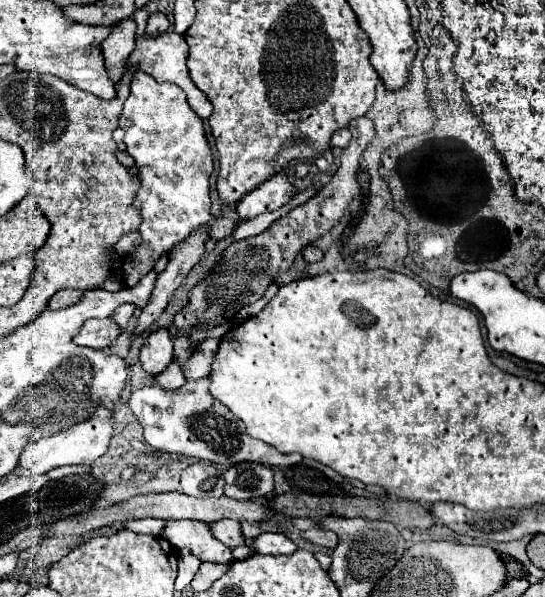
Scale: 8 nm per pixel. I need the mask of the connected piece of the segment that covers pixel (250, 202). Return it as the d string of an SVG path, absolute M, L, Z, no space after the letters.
M275 175L271 181L259 185L259 189L247 193L243 201L237 205L237 213L241 219L253 219L263 213L271 213L281 209L285 203L289 203L295 195L295 187L291 185L287 175Z

